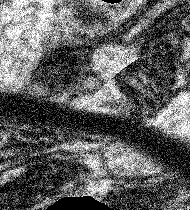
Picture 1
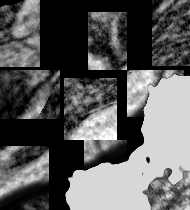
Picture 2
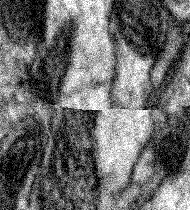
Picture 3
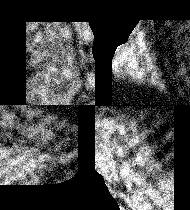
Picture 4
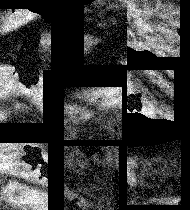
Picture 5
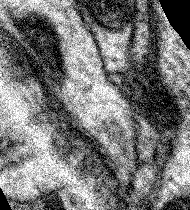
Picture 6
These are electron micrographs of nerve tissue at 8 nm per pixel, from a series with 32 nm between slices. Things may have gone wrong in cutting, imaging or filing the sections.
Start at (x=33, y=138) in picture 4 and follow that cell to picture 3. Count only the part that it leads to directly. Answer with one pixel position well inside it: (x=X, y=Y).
(x=130, y=196)

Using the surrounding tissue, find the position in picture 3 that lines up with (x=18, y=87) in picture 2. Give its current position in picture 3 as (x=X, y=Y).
(x=26, y=28)

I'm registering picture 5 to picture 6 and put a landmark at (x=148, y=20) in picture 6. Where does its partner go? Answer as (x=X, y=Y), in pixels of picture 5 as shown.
(x=166, y=94)

